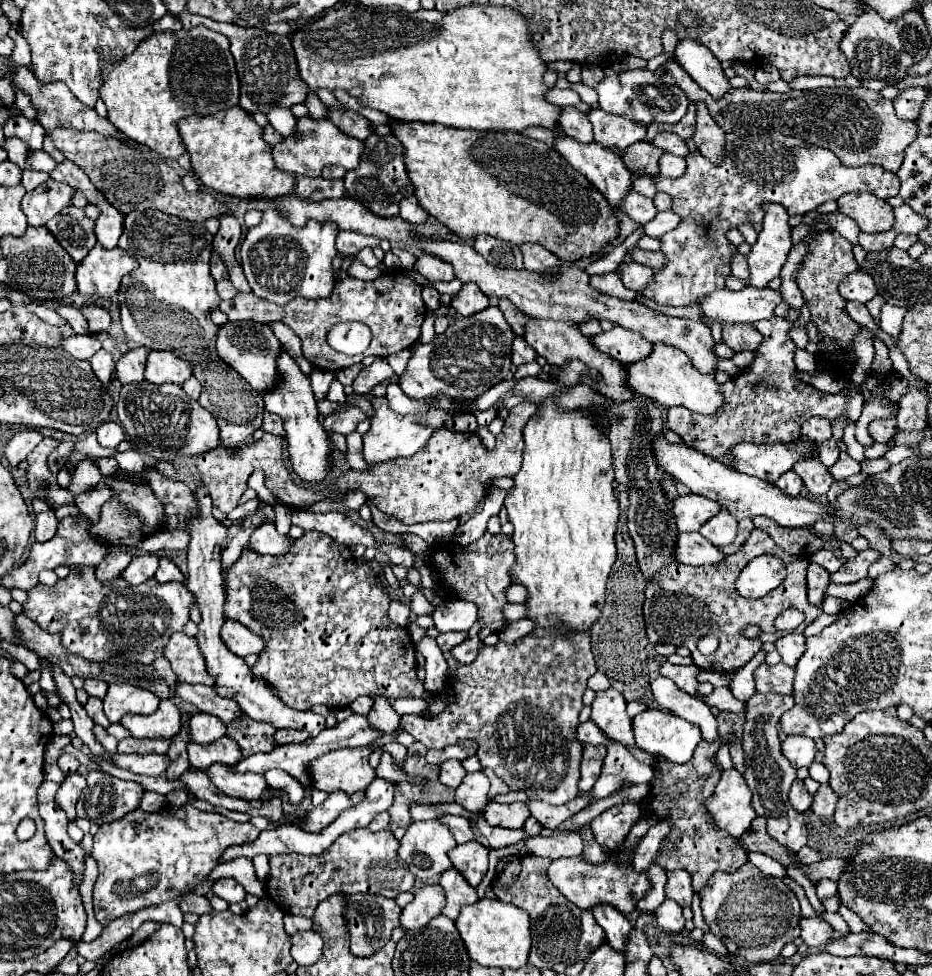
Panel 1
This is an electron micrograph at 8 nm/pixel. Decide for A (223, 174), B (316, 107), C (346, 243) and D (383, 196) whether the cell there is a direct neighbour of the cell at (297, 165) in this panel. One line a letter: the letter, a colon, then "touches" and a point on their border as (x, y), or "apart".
A: touches (277, 166)
B: touches (317, 119)
C: apart
D: touches (360, 158)

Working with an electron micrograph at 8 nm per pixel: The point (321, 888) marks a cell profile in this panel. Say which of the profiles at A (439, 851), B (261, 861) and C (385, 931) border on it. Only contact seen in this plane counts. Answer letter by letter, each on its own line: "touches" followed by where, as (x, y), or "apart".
A: touches (404, 861)
B: touches (269, 869)
C: touches (371, 893)

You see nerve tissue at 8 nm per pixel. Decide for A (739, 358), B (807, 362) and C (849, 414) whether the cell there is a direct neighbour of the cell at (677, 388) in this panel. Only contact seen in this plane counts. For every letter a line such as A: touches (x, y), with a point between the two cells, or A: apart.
A: apart
B: apart
C: touches (700, 412)

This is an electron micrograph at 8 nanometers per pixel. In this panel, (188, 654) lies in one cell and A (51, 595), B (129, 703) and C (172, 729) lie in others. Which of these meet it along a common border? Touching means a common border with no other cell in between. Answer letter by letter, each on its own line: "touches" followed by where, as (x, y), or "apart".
A: touches (169, 638)
B: apart
C: apart

